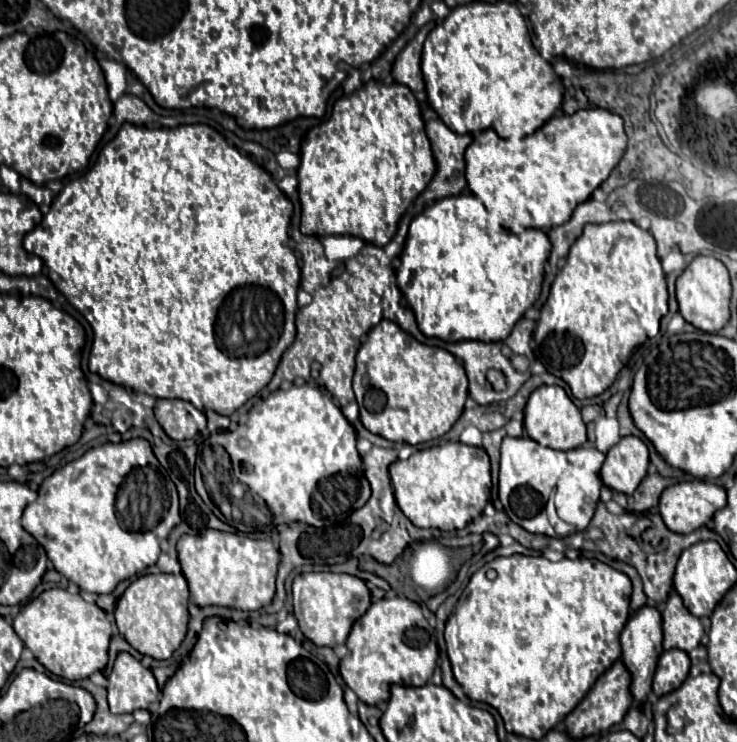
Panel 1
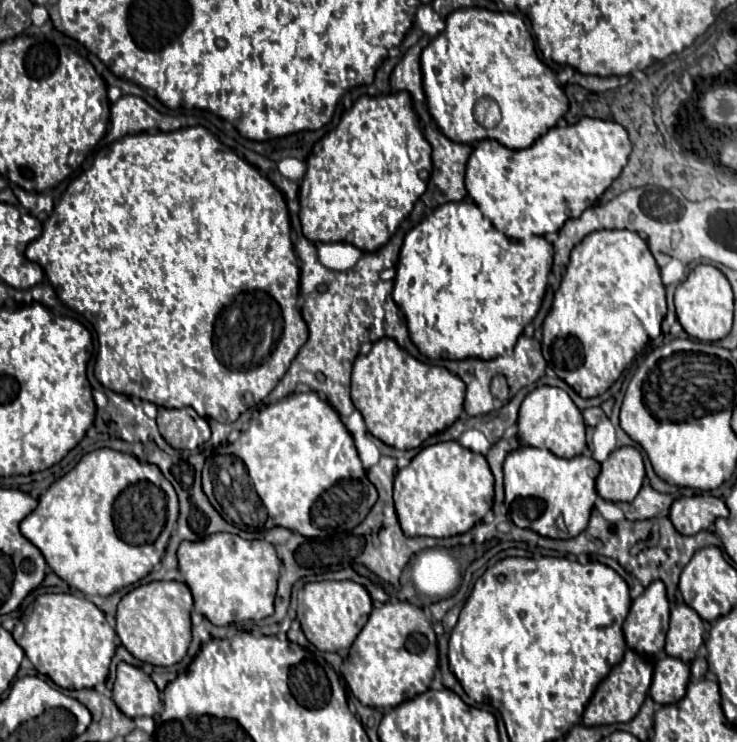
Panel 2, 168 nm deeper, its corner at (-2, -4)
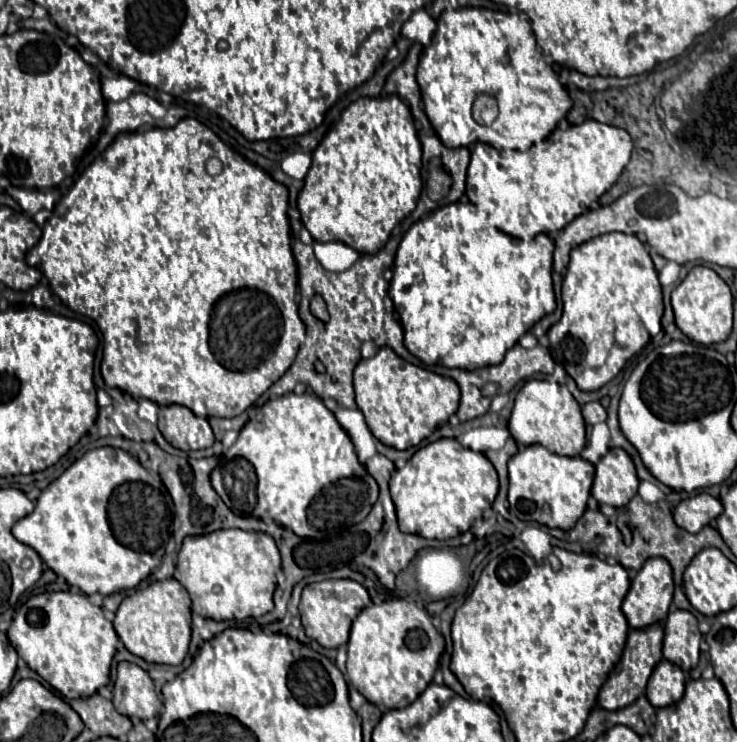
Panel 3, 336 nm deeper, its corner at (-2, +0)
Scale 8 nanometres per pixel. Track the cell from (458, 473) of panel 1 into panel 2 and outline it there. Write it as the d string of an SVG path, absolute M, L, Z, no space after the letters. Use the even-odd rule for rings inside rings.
M457 441L435 443L421 449L395 477L395 509L407 537L453 537L469 531L490 508L494 476L481 453L461 447Z

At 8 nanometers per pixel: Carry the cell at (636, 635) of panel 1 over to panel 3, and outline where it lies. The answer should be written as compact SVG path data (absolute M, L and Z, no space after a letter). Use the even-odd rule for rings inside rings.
M647 559L631 581L631 589L627 597L623 599L623 613L631 627L641 629L641 627L663 621L669 613L671 599L673 599L673 571L669 567L669 561L667 559Z

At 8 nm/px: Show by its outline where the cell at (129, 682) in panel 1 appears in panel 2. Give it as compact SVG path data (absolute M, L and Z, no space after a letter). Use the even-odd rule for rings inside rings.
M119 663L113 685L113 703L131 719L153 717L161 705L161 697L157 685L143 669L129 663Z

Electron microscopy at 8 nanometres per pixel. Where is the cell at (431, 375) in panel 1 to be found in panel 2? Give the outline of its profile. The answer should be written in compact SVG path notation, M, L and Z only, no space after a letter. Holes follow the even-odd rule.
M383 337L373 343L371 351L367 355L359 355L353 365L353 379L351 379L351 399L355 407L361 411L365 425L369 433L383 443L395 447L395 449L415 449L423 441L427 441L431 435L445 431L455 423L455 419L463 411L463 399L465 399L465 383L459 375L453 375L445 367L439 365L427 365L407 351L401 351L393 339Z

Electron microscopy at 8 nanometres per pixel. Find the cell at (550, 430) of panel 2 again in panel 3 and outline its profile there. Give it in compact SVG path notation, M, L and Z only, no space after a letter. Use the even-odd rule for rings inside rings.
M531 379L519 389L513 413L509 417L509 431L517 443L521 445L539 443L555 455L577 457L585 447L585 421L581 415L581 407L573 399L569 389L555 381Z

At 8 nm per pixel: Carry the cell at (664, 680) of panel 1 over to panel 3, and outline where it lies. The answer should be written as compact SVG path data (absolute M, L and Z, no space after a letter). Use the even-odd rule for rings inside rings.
M663 659L653 669L645 695L653 707L661 709L661 707L667 707L669 703L677 703L677 699L681 699L683 695L683 689L685 689L683 671L677 665Z

